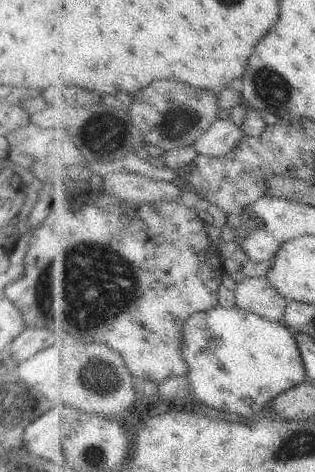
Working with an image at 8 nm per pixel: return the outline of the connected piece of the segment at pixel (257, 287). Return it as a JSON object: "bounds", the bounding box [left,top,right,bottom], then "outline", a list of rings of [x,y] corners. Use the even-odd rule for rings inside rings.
{"bounds":[238,276,293,322],"outline":[[[257,276],[256,278],[246,278],[238,287],[238,307],[258,314],[264,318],[283,322],[285,321],[287,310],[293,301],[285,297],[272,283],[267,276]]]}

